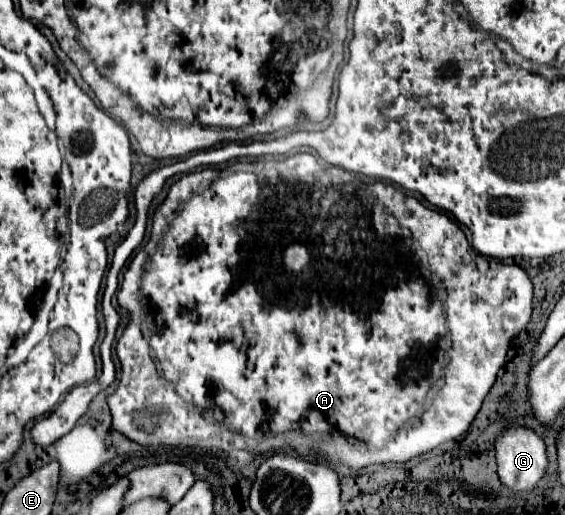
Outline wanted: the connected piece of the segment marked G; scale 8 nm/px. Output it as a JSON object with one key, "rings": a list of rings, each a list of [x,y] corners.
{"rings":[[[510,426],[508,432],[496,442],[496,460],[498,460],[498,476],[504,486],[512,492],[530,492],[538,486],[538,482],[546,476],[548,456],[544,442],[532,432]]]}

